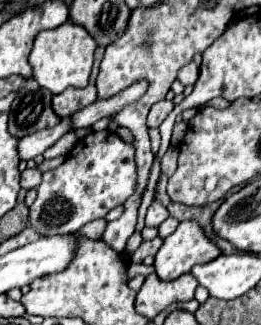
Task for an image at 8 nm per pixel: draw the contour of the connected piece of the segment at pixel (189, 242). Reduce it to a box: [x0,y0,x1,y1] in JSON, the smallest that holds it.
[154,221,220,281]

